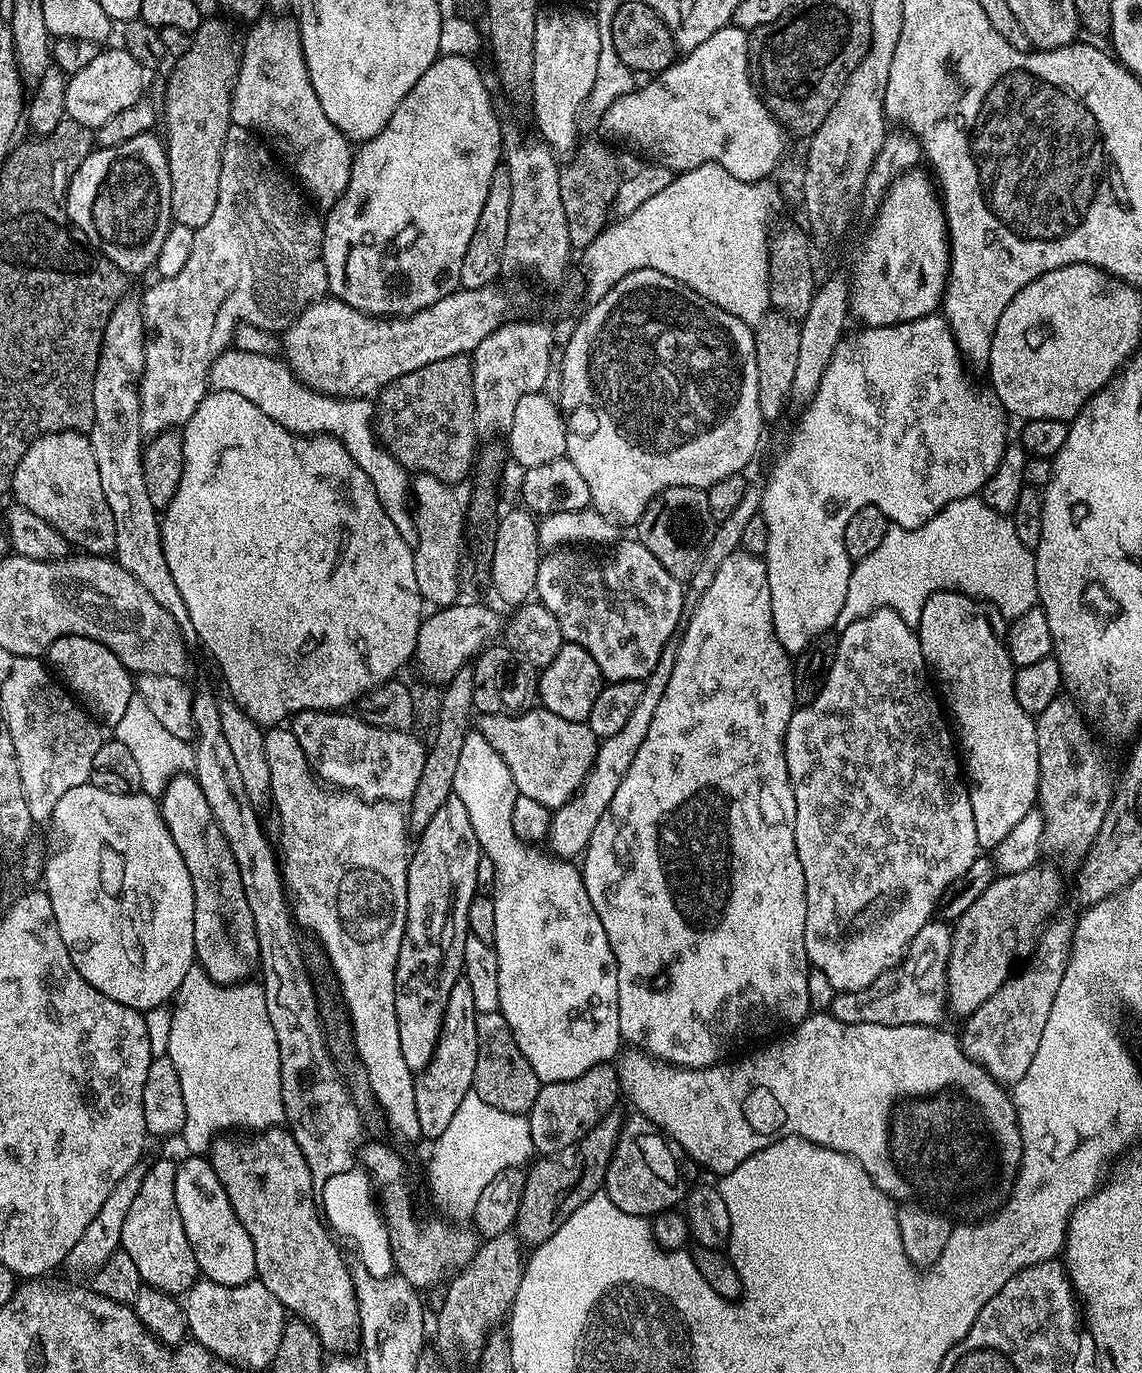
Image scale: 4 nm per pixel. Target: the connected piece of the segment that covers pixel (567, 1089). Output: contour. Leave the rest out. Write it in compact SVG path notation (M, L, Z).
M612 1062L590 1066L590 1070L578 1078L543 1085L534 1106L526 1114L535 1151L541 1157L555 1156L574 1146L582 1137L590 1134L598 1122L602 1122L607 1112L617 1107L616 1099L621 1099L621 1096L620 1073Z

